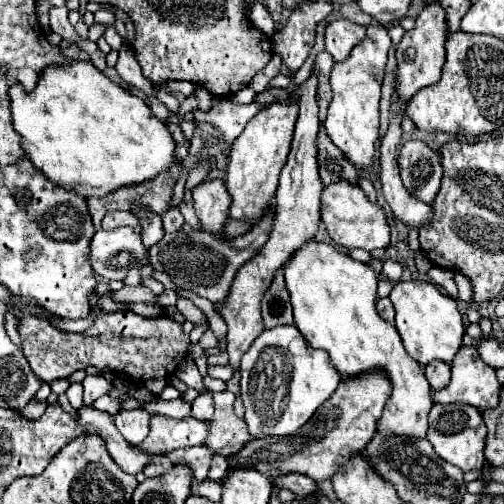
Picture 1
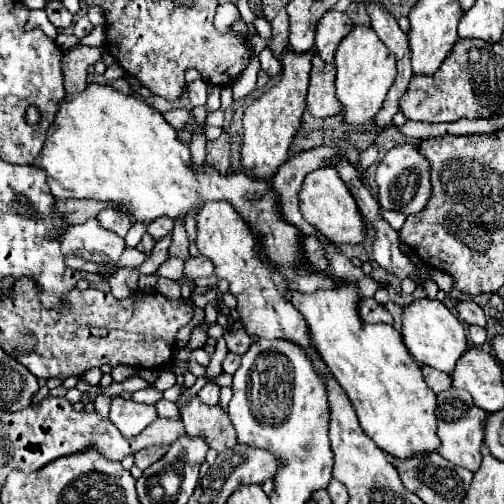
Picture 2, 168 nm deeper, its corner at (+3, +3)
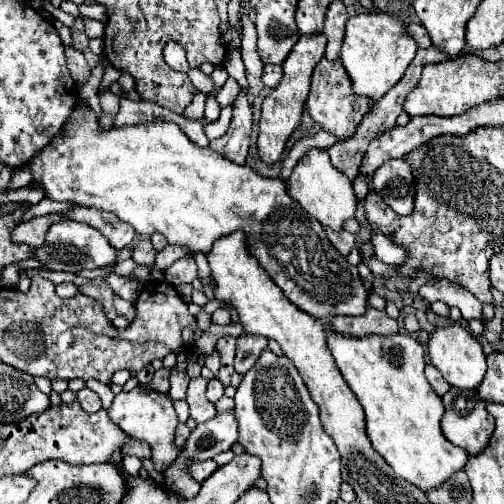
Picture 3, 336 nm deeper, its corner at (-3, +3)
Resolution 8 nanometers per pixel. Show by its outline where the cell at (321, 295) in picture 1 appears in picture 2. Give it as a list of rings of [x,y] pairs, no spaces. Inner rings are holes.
[[[335,281],[333,289],[313,295],[295,293],[291,303],[305,317],[311,339],[331,375],[347,391],[359,423],[375,445],[391,457],[409,459],[441,447],[435,433],[435,393],[421,377],[419,363],[405,351],[401,335],[391,325],[365,325],[357,315],[357,287]]]

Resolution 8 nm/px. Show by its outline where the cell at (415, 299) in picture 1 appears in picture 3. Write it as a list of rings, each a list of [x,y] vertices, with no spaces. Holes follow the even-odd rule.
[[[447,323],[447,325],[435,327],[433,333],[429,335],[427,353],[429,353],[431,365],[435,365],[441,371],[441,375],[459,389],[477,389],[487,371],[483,347],[461,323]]]

